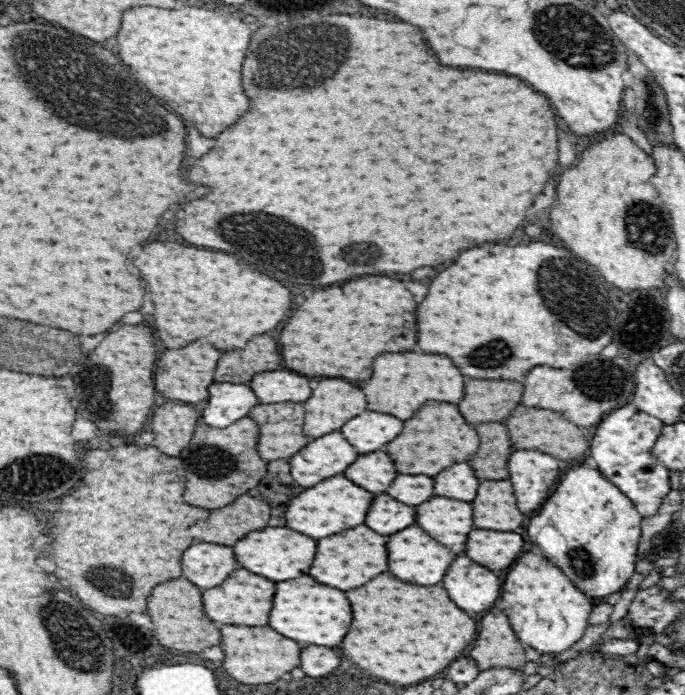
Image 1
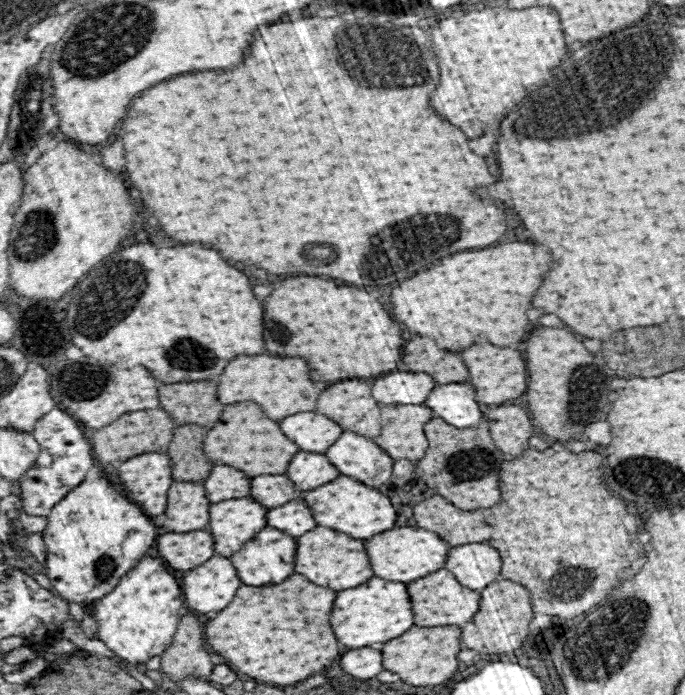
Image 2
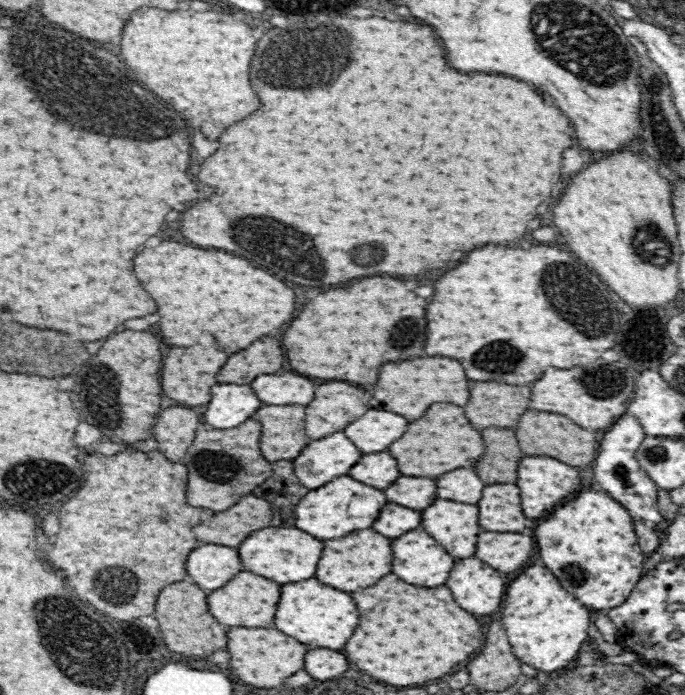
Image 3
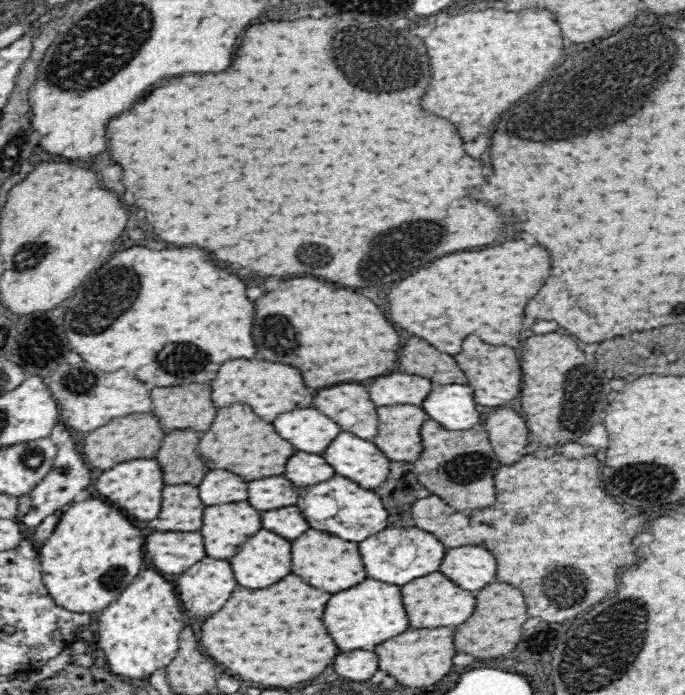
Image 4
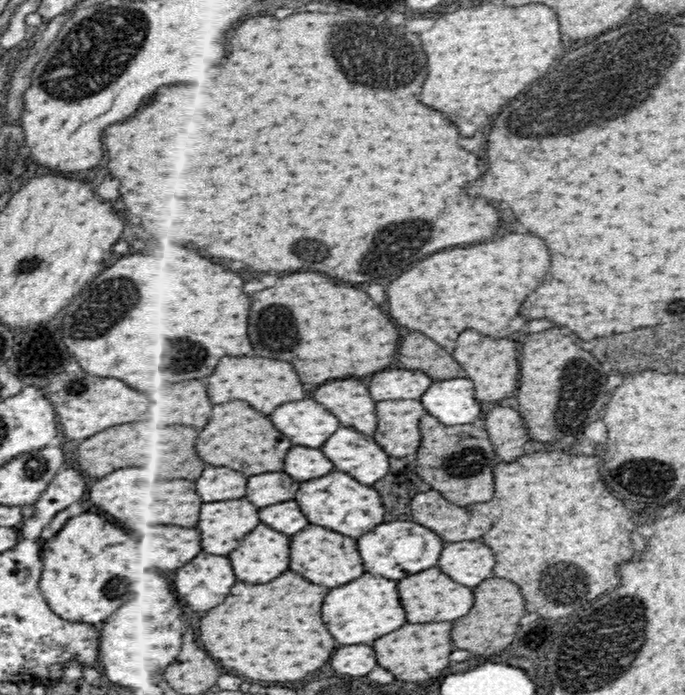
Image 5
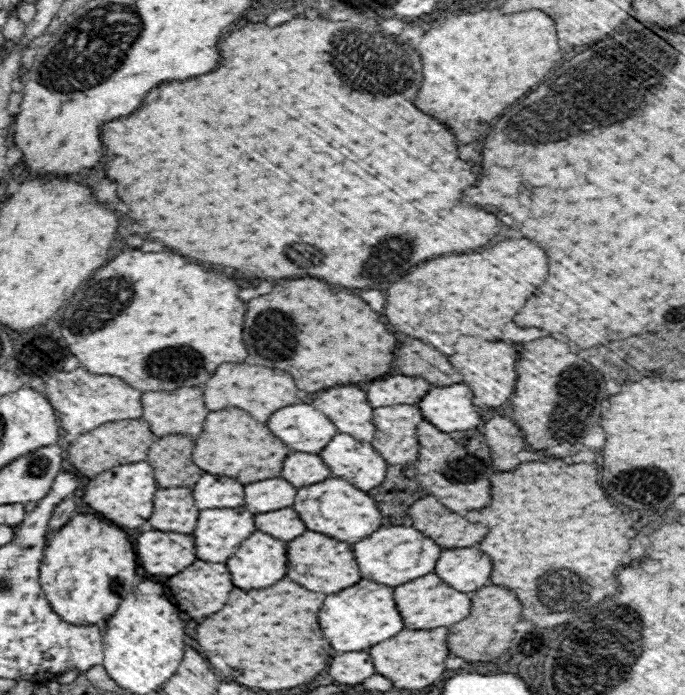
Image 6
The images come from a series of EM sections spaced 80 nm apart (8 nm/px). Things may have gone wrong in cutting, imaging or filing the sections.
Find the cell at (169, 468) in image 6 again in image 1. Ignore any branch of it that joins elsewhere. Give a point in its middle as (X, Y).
(488, 462)

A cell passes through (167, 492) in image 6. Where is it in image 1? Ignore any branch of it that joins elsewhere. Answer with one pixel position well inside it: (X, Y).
(493, 509)

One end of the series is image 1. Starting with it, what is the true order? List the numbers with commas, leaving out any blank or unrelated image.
1, 2, 3, 4, 5, 6

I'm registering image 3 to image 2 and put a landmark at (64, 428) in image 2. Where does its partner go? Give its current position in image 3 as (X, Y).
(620, 428)

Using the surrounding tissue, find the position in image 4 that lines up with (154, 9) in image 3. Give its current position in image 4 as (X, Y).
(530, 9)

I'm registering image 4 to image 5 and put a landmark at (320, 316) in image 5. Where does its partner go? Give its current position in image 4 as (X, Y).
(320, 322)

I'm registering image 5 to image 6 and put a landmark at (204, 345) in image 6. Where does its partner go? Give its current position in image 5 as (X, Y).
(204, 339)

